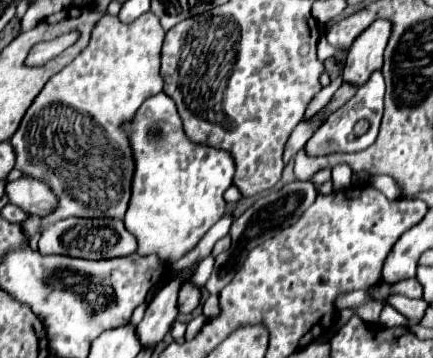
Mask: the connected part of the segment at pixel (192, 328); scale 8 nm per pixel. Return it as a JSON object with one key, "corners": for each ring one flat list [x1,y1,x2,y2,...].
{"corners":[[201,314,192,319,188,324,185,332,185,339,187,341,193,339,195,335,200,331,201,327,206,323,207,318]]}

